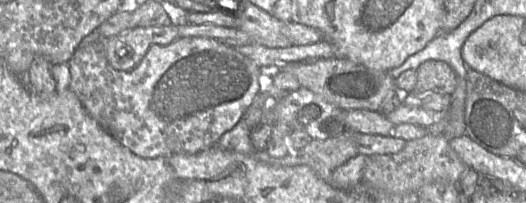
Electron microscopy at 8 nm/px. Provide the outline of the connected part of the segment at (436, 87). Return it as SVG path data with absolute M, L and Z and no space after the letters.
M425 61L416 71L417 84L413 92L452 95L456 90L457 75L453 68L444 61Z

